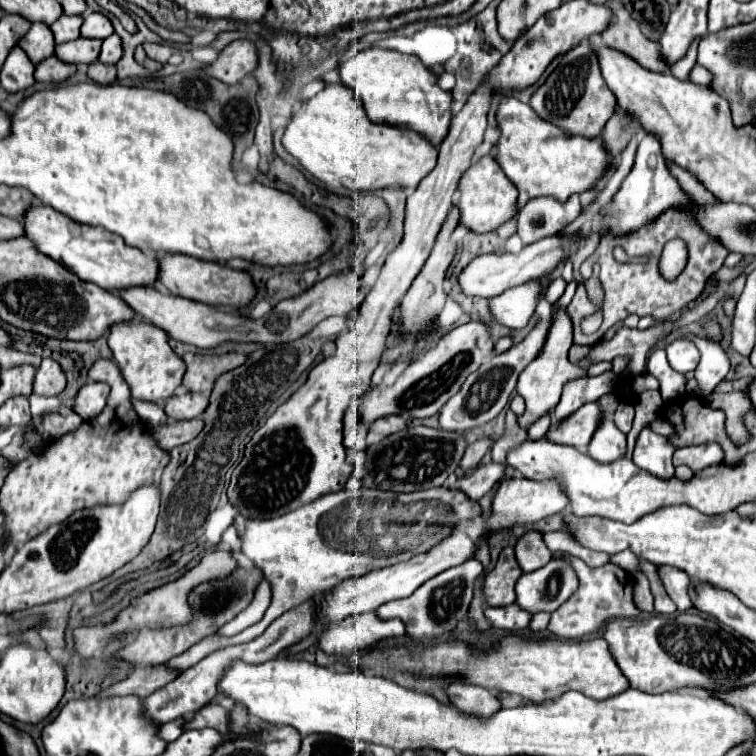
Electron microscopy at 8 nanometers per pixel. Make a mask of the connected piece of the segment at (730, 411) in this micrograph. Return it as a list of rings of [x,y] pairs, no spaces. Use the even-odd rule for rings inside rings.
[[[730,392],[730,394],[712,394],[706,402],[712,408],[720,408],[726,412],[726,416],[742,416],[750,408],[750,400],[742,392]]]

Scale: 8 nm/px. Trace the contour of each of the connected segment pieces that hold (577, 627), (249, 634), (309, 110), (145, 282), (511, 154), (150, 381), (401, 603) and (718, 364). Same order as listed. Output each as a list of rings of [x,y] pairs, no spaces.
[[[566,558],[566,560],[570,560],[570,564],[574,566],[578,580],[580,580],[580,588],[570,600],[566,600],[558,610],[552,612],[552,620],[548,624],[548,630],[552,634],[556,634],[560,638],[582,638],[590,632],[600,630],[606,624],[606,620],[610,620],[610,618],[618,618],[618,616],[636,618],[640,614],[640,610],[632,602],[634,578],[630,574],[626,574],[622,568],[604,566],[604,570],[602,570],[602,568],[590,568],[578,558]]]
[[[362,488],[358,492],[340,490],[300,506],[278,518],[246,518],[240,550],[262,568],[272,590],[272,600],[264,618],[236,636],[210,634],[190,650],[170,660],[168,666],[186,670],[208,654],[248,642],[260,636],[280,614],[312,598],[312,594],[330,590],[348,578],[358,578],[370,570],[378,570],[402,560],[410,560],[422,550],[430,550],[450,534],[460,518],[478,518],[482,514],[478,502],[462,498],[448,488],[430,488],[410,494]]]
[[[328,84],[320,94],[314,98],[302,102],[300,110],[294,112],[292,122],[286,128],[286,134],[282,138],[284,148],[320,182],[332,184],[340,182],[342,186],[350,190],[380,190],[388,186],[402,186],[402,188],[416,188],[420,180],[434,168],[438,150],[434,144],[430,144],[422,134],[398,126],[388,124],[374,124],[368,116],[364,106],[360,104],[358,94],[350,90],[350,86],[344,84]]]
[[[34,206],[34,210],[30,210],[30,214],[26,214],[24,218],[24,228],[26,238],[36,242],[38,250],[44,250],[44,254],[50,254],[50,258],[54,258],[56,262],[62,262],[62,266],[66,266],[72,274],[78,274],[78,278],[82,278],[84,282],[94,282],[104,290],[116,294],[134,286],[150,288],[158,282],[156,256],[146,256],[140,248],[128,246],[118,234],[74,222],[72,218],[52,210],[50,206]]]
[[[512,96],[502,98],[496,120],[502,132],[496,144],[496,160],[520,192],[518,206],[524,206],[528,200],[538,196],[552,196],[566,202],[572,194],[594,190],[612,168],[612,158],[604,148],[602,138],[564,136],[558,126],[542,120],[528,104]]]
[[[142,320],[114,324],[108,334],[108,346],[114,352],[114,360],[136,400],[164,404],[168,398],[174,396],[176,388],[182,384],[186,364],[174,354],[168,344],[168,334],[162,328],[156,328]]]
[[[476,558],[466,560],[464,564],[444,570],[438,576],[434,576],[432,580],[424,582],[412,596],[400,598],[394,602],[386,602],[376,612],[380,618],[394,618],[394,616],[402,618],[402,622],[406,624],[406,634],[410,638],[424,640],[424,638],[440,636],[444,632],[454,630],[458,620],[462,620],[464,614],[468,612],[470,600],[474,596],[474,582],[482,574],[482,570],[484,570],[484,566],[480,564],[480,560],[476,560]]]
[[[688,334],[684,337],[695,343],[700,350],[700,361],[696,368],[696,380],[706,396],[718,386],[720,380],[725,379],[730,370],[730,362],[725,350],[720,344],[708,341],[698,335]]]

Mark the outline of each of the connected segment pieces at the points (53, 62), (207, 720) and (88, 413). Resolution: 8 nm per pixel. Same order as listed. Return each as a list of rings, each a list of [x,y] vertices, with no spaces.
[[[56,56],[46,58],[44,62],[40,62],[36,66],[36,82],[64,82],[68,80],[72,74],[76,72],[74,64],[66,64],[66,62],[58,62]]]
[[[208,704],[194,714],[194,718],[186,724],[186,728],[204,728],[214,726],[218,730],[228,730],[228,710],[218,704]]]
[[[88,382],[84,384],[74,400],[74,410],[84,418],[84,420],[92,420],[96,418],[104,406],[106,406],[106,398],[108,398],[108,390],[104,384],[100,382]]]

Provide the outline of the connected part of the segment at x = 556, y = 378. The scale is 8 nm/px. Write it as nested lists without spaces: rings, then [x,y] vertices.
[[[554,310],[552,314],[554,314],[554,324],[546,338],[546,346],[542,348],[542,354],[534,362],[530,362],[530,366],[526,366],[526,370],[518,378],[516,390],[526,400],[526,412],[524,412],[524,416],[518,418],[518,424],[522,428],[528,428],[542,414],[554,410],[566,382],[586,376],[586,370],[578,370],[578,366],[570,364],[570,360],[568,360],[568,350],[572,346],[572,322],[570,322],[566,310]]]

